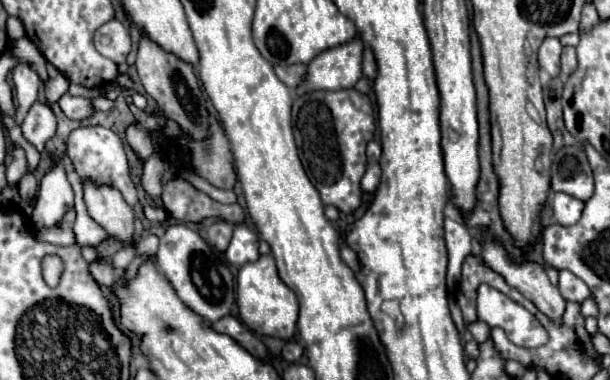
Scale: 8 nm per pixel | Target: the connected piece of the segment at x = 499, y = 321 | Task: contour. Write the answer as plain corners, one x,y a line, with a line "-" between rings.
492,286
478,288
478,320
484,320
490,328
500,326
512,342
524,348
548,342
548,332
536,316
498,290
492,290

